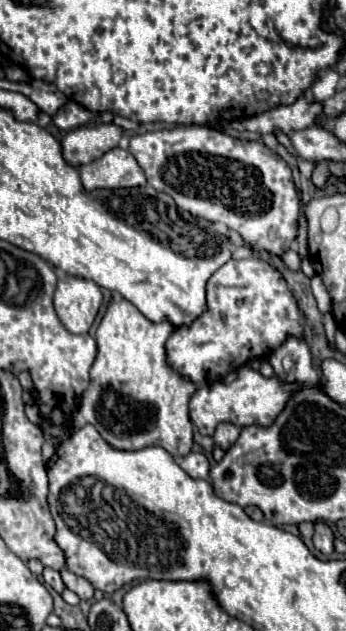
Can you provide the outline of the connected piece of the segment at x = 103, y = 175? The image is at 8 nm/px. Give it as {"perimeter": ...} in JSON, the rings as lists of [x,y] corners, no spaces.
{"perimeter":[[[119,147],[107,151],[103,157],[79,167],[85,189],[121,189],[145,185],[145,173],[129,151]]]}

